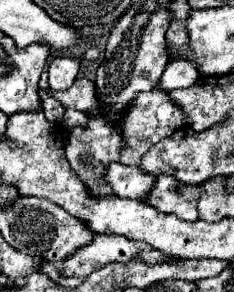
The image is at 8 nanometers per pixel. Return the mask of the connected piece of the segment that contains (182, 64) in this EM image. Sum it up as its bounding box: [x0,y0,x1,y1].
[161,60,199,90]

